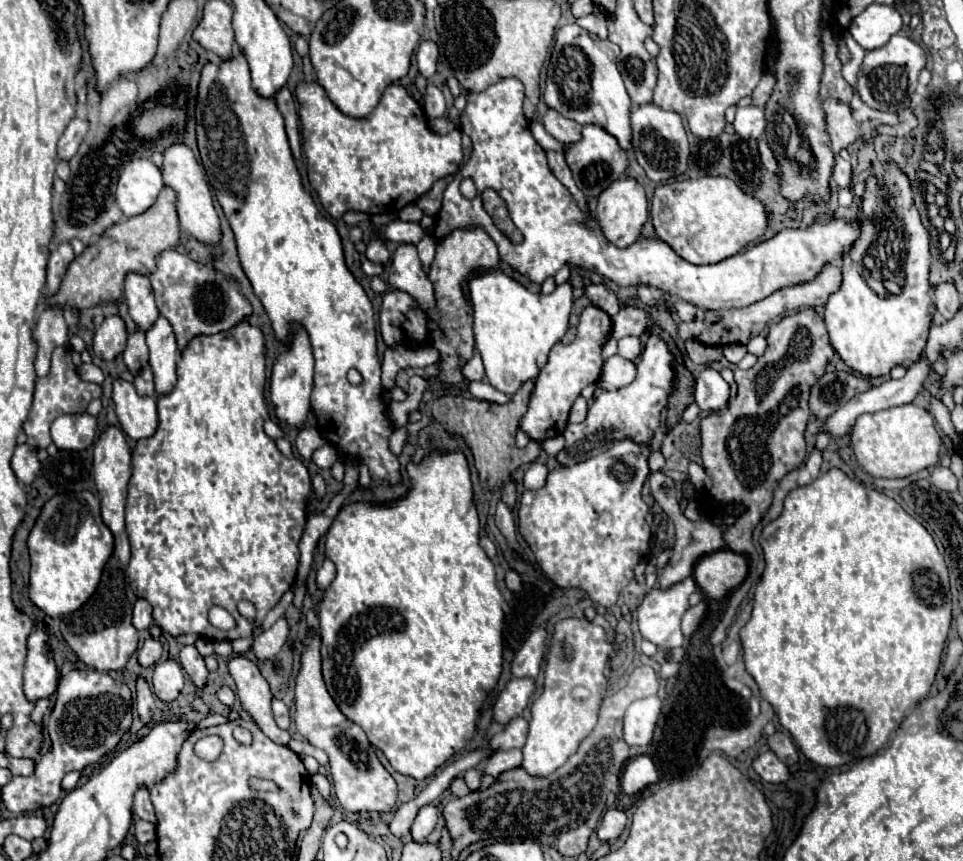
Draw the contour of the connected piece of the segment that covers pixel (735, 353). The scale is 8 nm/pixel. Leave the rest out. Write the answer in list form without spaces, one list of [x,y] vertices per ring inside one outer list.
[[[728,344],[722,350],[724,350],[724,356],[728,358],[728,362],[732,362],[732,364],[740,362],[742,356],[746,354],[746,346],[744,344]]]

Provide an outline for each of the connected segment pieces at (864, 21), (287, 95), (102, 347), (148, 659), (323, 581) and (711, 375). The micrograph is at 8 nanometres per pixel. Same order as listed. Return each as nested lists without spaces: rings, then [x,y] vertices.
[[[870,4],[864,12],[860,12],[852,20],[848,34],[864,50],[876,50],[882,48],[892,34],[900,32],[900,28],[902,28],[902,16],[894,6]]]
[[[284,86],[276,92],[276,104],[286,120],[286,134],[292,146],[292,152],[296,156],[296,160],[300,160],[302,156],[302,148],[300,148],[300,134],[298,134],[298,112],[296,112],[296,104],[292,98],[292,92]]]
[[[108,316],[94,332],[94,356],[114,360],[126,346],[126,326],[120,316]]]
[[[146,638],[142,648],[140,648],[140,652],[138,652],[138,662],[142,666],[154,666],[160,660],[162,652],[164,652],[164,648],[162,648],[162,644],[158,640]]]
[[[324,560],[322,568],[316,572],[316,586],[318,586],[318,590],[324,592],[332,584],[332,580],[334,580],[334,564],[330,560]]]
[[[704,366],[700,376],[696,378],[696,404],[704,412],[722,410],[730,398],[730,386],[722,380],[720,372],[712,366]]]

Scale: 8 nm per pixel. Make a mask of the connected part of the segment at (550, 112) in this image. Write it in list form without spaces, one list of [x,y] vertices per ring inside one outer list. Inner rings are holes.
[[[548,108],[544,118],[542,118],[542,124],[546,128],[546,132],[550,136],[554,136],[560,144],[564,146],[572,146],[576,144],[578,140],[582,140],[582,126],[574,120],[568,120],[564,118],[560,112],[556,112],[554,108]]]

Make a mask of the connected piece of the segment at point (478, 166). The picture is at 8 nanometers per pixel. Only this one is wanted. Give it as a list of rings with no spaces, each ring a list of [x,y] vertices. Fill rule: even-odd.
[[[502,78],[480,94],[468,94],[468,104],[460,114],[460,130],[470,136],[474,150],[470,160],[446,186],[442,210],[436,218],[432,236],[446,236],[458,226],[482,226],[496,242],[500,258],[536,284],[542,284],[548,276],[554,276],[564,262],[572,262],[574,266],[580,264],[588,270],[594,270],[620,286],[656,286],[670,296],[682,298],[706,310],[740,308],[754,304],[780,288],[812,282],[826,264],[848,254],[860,236],[860,220],[816,218],[808,226],[786,228],[776,236],[754,244],[752,248],[708,266],[686,262],[658,238],[644,238],[636,240],[636,244],[628,248],[616,248],[606,240],[592,216],[580,212],[568,188],[552,174],[544,150],[530,134],[528,120],[522,112],[522,102],[524,86],[518,78]],[[466,178],[472,178],[478,190],[478,196],[472,202],[460,194],[460,182]],[[486,188],[496,190],[506,202],[512,222],[524,236],[522,244],[516,246],[508,242],[494,226],[480,198]]]

